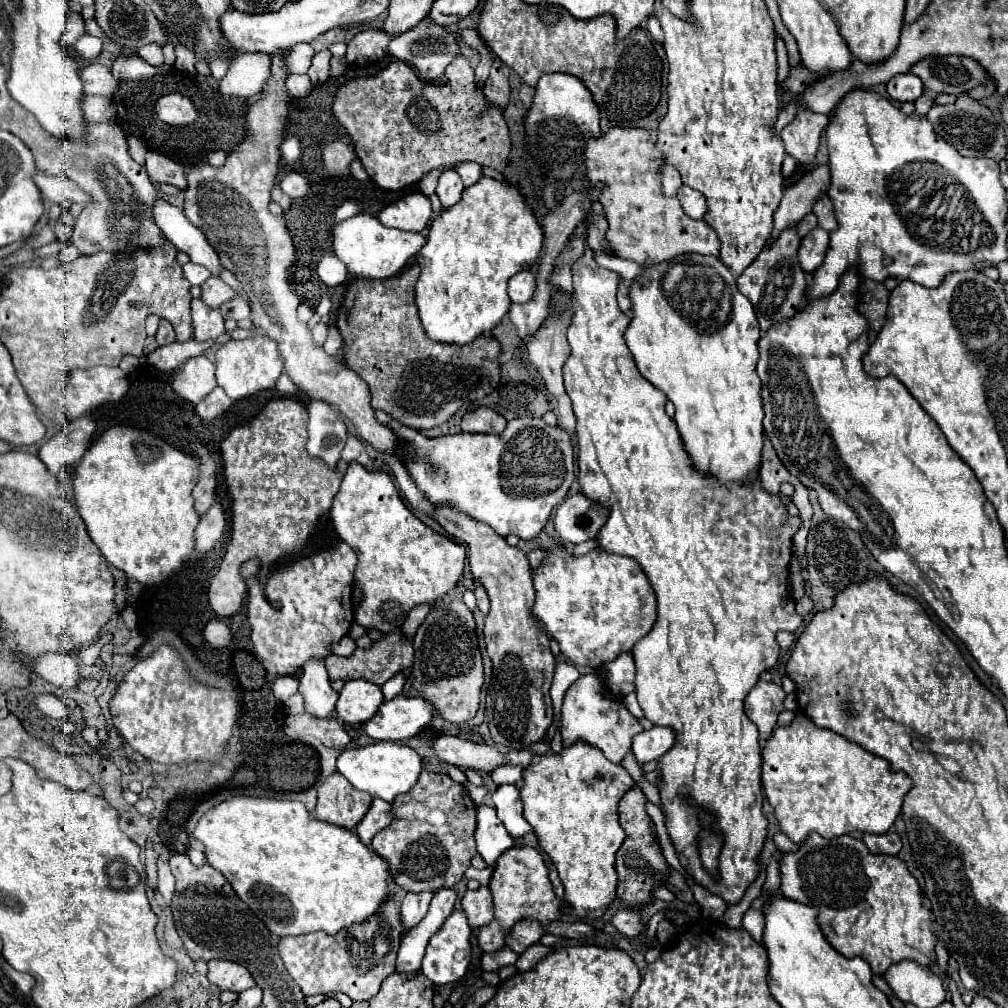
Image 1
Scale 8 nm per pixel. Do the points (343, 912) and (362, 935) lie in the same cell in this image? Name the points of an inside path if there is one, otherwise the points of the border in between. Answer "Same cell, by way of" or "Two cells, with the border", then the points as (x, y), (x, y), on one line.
Two cells, with the border (325, 933), (335, 935), (341, 932), (341, 930), (347, 930), (347, 928), (356, 925), (363, 925), (375, 914), (378, 914), (378, 911)

